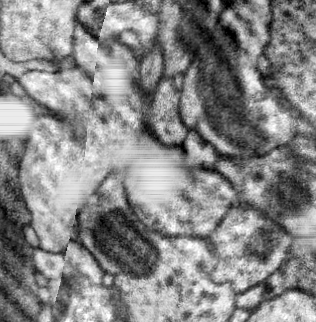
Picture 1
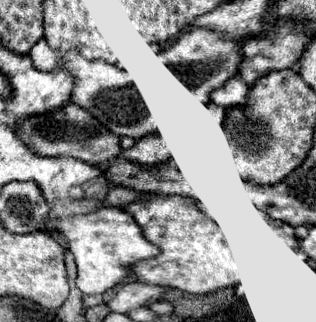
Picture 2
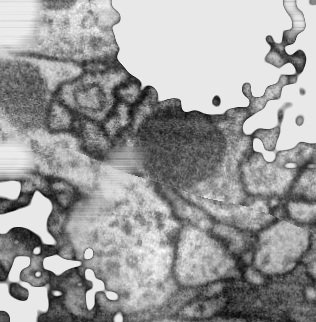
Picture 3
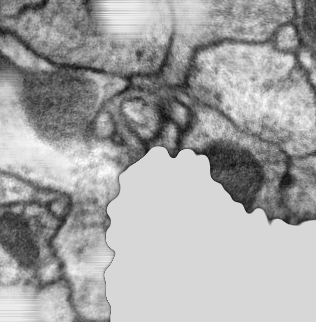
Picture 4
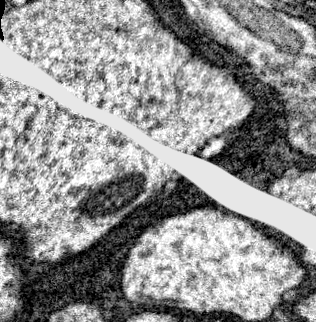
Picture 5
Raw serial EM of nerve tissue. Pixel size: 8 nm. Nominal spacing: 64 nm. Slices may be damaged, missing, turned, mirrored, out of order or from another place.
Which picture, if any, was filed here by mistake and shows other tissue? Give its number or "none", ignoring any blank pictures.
5

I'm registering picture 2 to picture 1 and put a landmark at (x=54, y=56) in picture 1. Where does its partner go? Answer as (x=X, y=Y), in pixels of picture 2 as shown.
(x=61, y=256)

